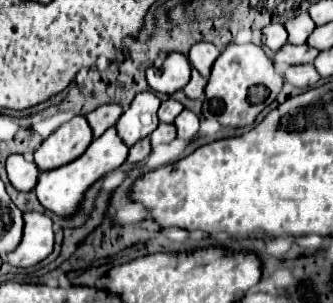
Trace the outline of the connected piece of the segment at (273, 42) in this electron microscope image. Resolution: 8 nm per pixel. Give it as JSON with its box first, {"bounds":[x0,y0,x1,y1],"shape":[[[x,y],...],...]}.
{"bounds":[261,23,287,51],"shape":[[[271,23],[263,27],[261,33],[263,33],[263,45],[267,45],[271,51],[277,51],[287,43],[287,31],[279,23]]]}

